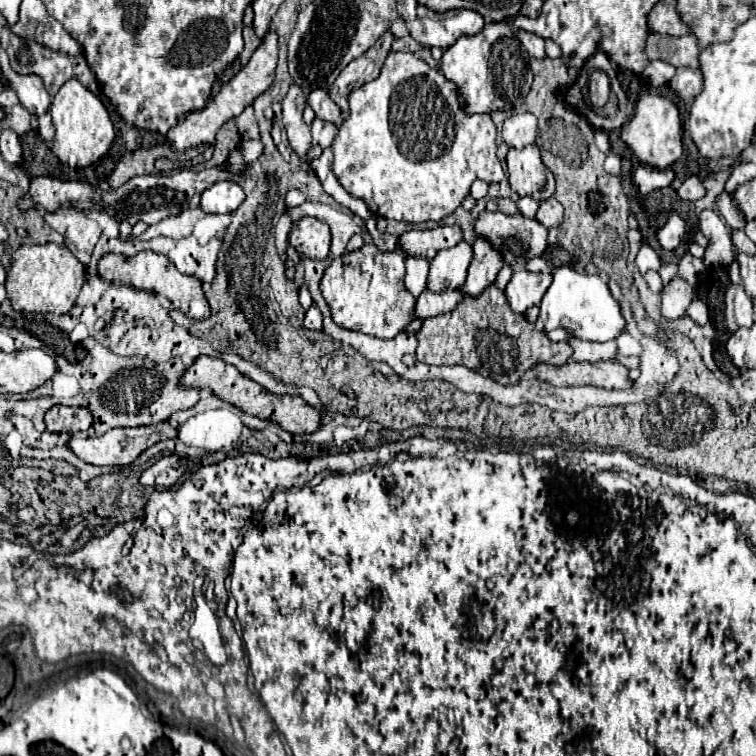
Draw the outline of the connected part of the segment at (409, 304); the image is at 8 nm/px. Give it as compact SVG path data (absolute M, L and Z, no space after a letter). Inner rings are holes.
M365 244L355 252L345 252L325 268L321 294L337 326L357 330L377 338L397 336L415 316L415 298L403 286L405 258L395 252L379 252L377 246Z

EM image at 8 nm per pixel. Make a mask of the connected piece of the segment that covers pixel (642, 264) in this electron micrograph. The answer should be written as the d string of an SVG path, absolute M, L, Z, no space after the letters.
M643 244L641 246L641 250L637 252L637 258L635 258L635 264L637 264L637 268L639 268L639 272L641 274L645 274L647 270L659 270L661 268L661 262L659 262L659 256L655 254L655 250L651 248L651 246L647 246L647 244Z

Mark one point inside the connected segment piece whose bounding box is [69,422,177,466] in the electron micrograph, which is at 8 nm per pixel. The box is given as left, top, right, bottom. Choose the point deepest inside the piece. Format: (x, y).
(119, 446)

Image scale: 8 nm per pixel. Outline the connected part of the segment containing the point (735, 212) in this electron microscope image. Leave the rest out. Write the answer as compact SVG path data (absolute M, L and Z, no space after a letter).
M721 194L719 200L717 200L717 206L719 206L719 212L721 216L727 220L727 224L731 228L743 228L745 226L745 216L743 212L735 206L733 198L729 194Z

